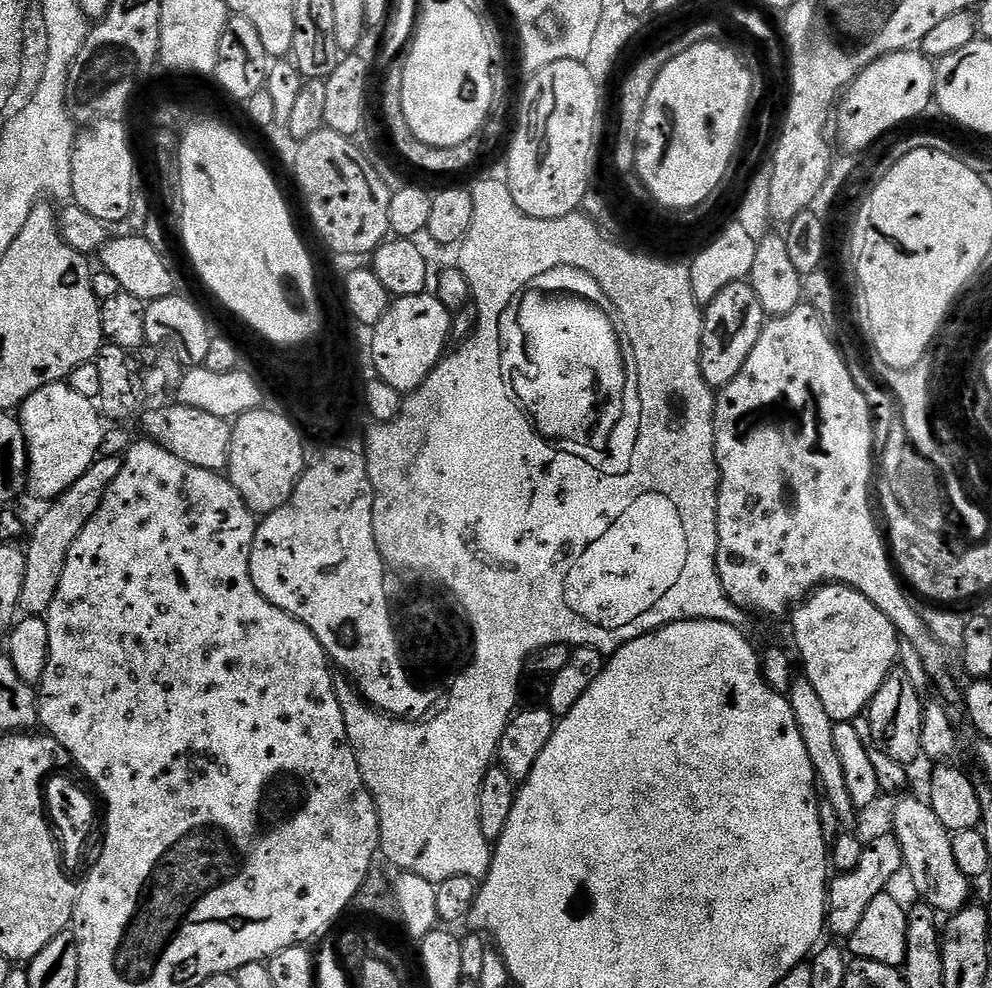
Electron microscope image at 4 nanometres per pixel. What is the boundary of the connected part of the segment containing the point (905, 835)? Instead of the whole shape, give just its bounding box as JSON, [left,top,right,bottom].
[892,795,973,914]

